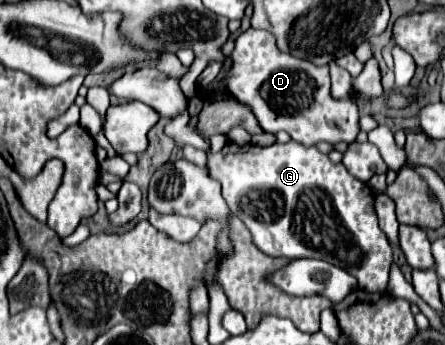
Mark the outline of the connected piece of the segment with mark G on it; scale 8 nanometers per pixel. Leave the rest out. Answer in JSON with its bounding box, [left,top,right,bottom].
[165,110,393,293]

